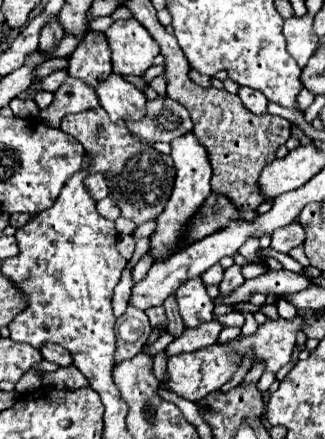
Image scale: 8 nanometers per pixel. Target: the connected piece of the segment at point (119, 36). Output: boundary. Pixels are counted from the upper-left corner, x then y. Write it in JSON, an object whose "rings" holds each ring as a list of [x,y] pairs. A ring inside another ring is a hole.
{"rings":[[[136,18],[116,20],[106,38],[112,48],[112,68],[122,76],[144,76],[160,54],[160,46]]]}

